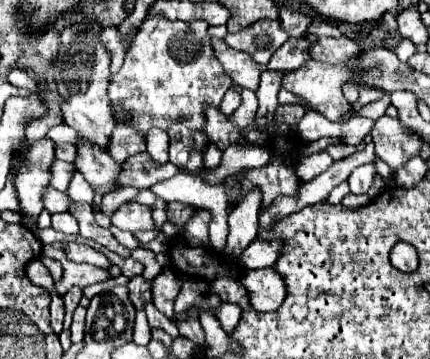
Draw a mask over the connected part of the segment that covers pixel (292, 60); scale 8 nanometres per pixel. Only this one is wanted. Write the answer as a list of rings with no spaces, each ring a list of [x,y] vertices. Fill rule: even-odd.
[[[306,35],[306,37],[290,37],[284,47],[280,47],[280,51],[276,51],[276,55],[272,55],[270,59],[270,69],[276,69],[276,71],[294,71],[294,69],[300,69],[304,65],[308,57],[306,49],[310,43],[314,43],[316,37],[314,35]]]

